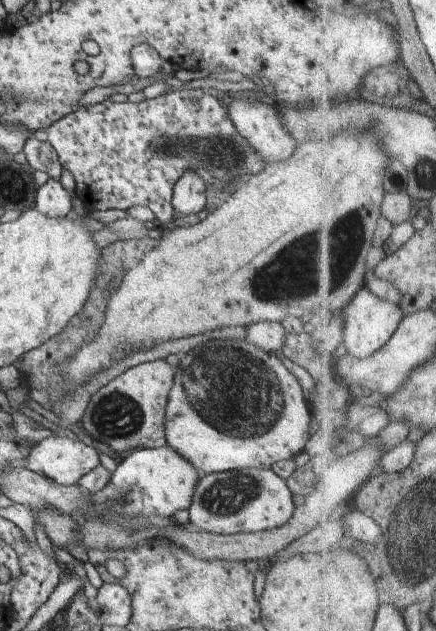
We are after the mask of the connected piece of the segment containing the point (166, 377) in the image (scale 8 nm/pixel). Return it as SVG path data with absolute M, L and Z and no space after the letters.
M165 359L125 370L90 398L80 422L81 427L95 441L105 442L119 454L127 450L167 445L164 414L169 392L178 376Z

